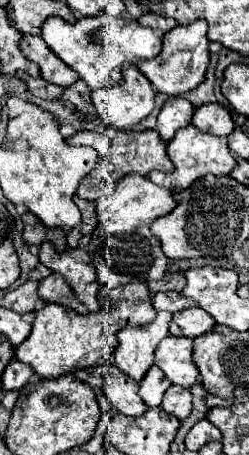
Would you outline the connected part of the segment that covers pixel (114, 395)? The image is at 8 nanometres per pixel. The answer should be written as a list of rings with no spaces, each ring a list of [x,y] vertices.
[[[111,366],[109,372],[103,376],[103,392],[119,414],[139,416],[147,410],[137,390],[139,390],[139,382],[123,374],[117,366]]]

